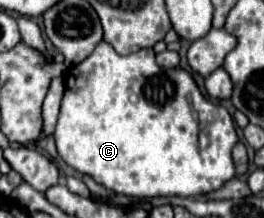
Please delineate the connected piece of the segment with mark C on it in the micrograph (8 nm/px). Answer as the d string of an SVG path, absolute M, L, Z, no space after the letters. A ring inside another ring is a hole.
M102 40L84 62L70 68L54 138L60 158L70 168L116 194L132 198L198 196L218 190L236 174L232 148L238 142L238 134L232 116L224 106L202 96L190 72L182 68L160 68L152 48L120 56ZM132 94L138 96L138 102L132 102Z

